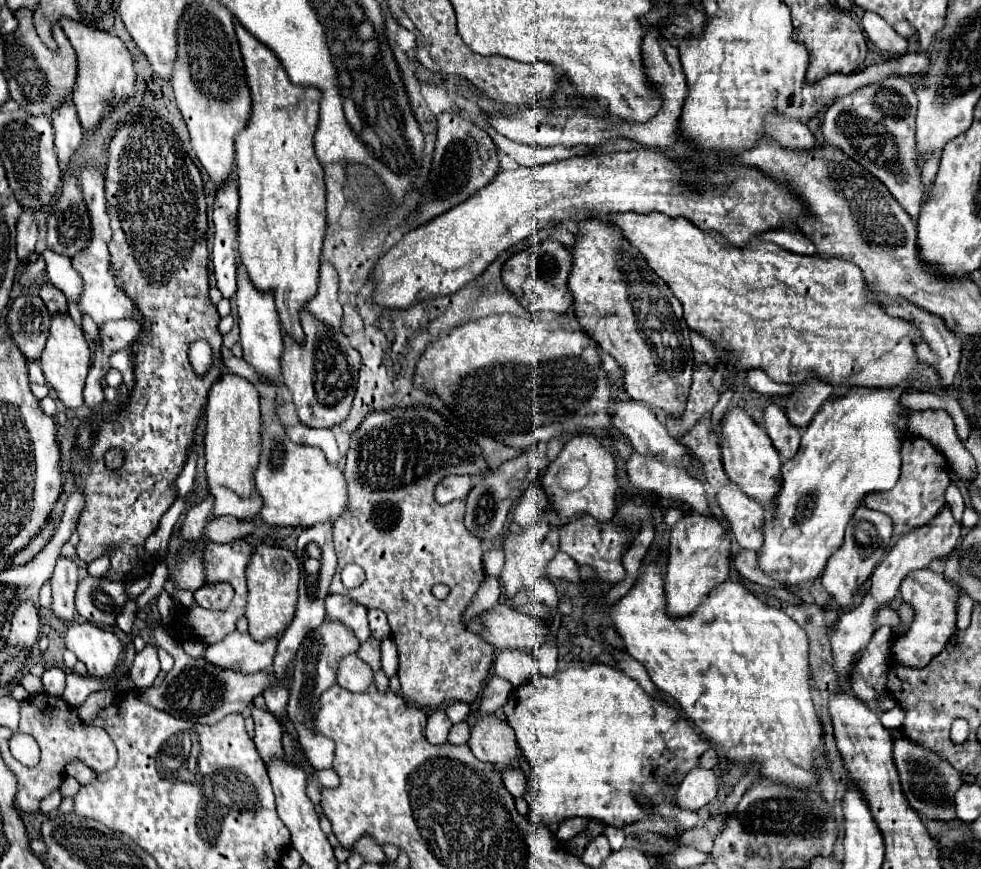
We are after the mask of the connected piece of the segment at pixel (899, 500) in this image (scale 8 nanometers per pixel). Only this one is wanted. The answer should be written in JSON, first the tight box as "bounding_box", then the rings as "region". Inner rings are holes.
{"bounding_box":[864,435,950,539],"region":[[[910,435],[904,439],[904,445],[902,445],[902,473],[900,473],[898,483],[894,485],[894,489],[886,493],[868,495],[864,505],[868,509],[890,515],[894,521],[892,539],[900,539],[908,531],[926,525],[936,513],[940,513],[940,509],[946,505],[944,491],[948,485],[950,485],[950,469],[948,469],[946,457],[938,453],[930,441]]]}

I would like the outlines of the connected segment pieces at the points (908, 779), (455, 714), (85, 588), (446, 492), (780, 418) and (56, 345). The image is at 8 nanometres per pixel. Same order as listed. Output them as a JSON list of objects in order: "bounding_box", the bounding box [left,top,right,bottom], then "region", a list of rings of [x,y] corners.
[{"bounding_box":[894,733,962,821],"region":[[[894,733],[894,765],[900,777],[900,785],[902,785],[902,793],[908,799],[910,807],[922,815],[926,815],[928,819],[934,821],[956,821],[958,815],[954,811],[954,795],[958,791],[958,787],[962,785],[962,775],[960,771],[956,771],[944,757],[940,757],[934,751],[928,751],[926,747],[912,743],[904,733]]]},{"bounding_box":[446,703,470,723],"region":[[[450,703],[450,705],[446,707],[446,713],[448,713],[448,717],[452,719],[452,723],[460,723],[460,721],[464,721],[466,715],[470,713],[470,705],[466,705],[466,703]]]},{"bounding_box":[76,575,128,625],"region":[[[86,575],[76,591],[78,613],[98,625],[116,625],[116,617],[122,613],[126,601],[128,593],[124,585],[102,577]]]},{"bounding_box":[436,475,472,503],"region":[[[448,475],[436,485],[436,501],[450,503],[456,499],[466,499],[472,489],[472,479],[466,475]]]},{"bounding_box":[764,405,800,461],"region":[[[768,405],[764,411],[764,427],[768,437],[772,439],[774,449],[778,455],[788,461],[792,459],[800,449],[800,431],[790,425],[784,411],[776,405]]]},{"bounding_box":[40,313,90,409],"region":[[[58,313],[52,317],[48,341],[40,355],[40,365],[46,381],[56,389],[58,399],[64,403],[64,407],[76,409],[84,403],[82,391],[84,391],[88,369],[90,369],[90,347],[88,347],[88,341],[84,339],[82,329],[72,321],[68,313]]]}]

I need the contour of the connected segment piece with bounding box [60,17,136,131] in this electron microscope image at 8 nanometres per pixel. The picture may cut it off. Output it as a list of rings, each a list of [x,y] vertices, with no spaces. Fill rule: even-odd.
[[[66,17],[60,19],[60,25],[78,55],[78,77],[76,77],[72,99],[78,109],[82,127],[86,131],[94,131],[102,115],[110,111],[112,101],[134,95],[136,73],[132,67],[132,57],[126,45],[110,31],[100,31],[84,23],[78,23],[74,19],[66,19]]]

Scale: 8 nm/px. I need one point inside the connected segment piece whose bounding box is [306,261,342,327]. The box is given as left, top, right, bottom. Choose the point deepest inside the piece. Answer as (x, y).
(324, 305)

